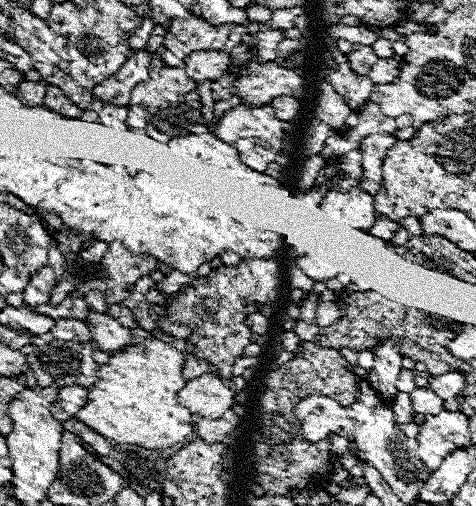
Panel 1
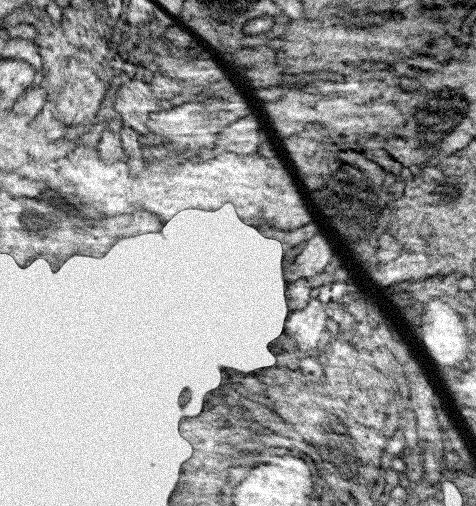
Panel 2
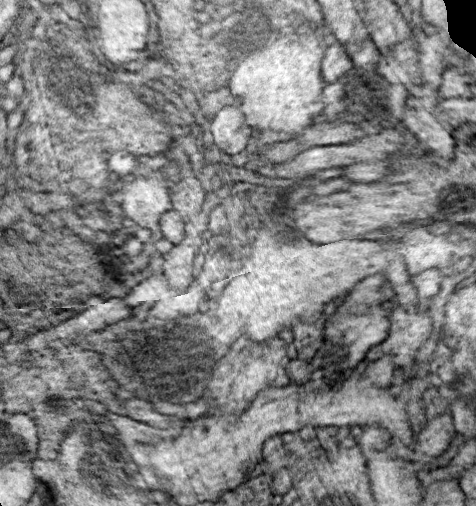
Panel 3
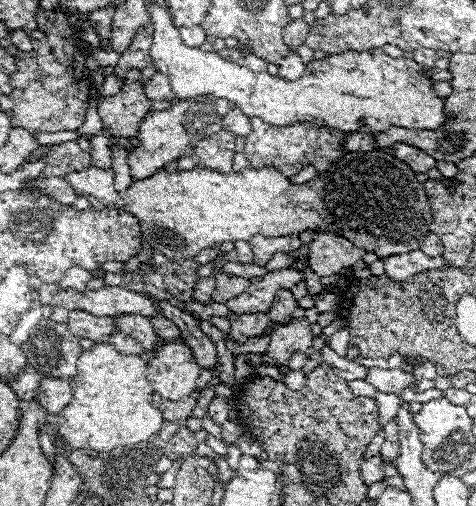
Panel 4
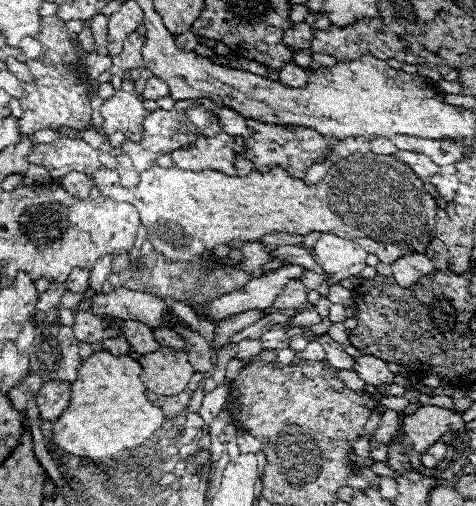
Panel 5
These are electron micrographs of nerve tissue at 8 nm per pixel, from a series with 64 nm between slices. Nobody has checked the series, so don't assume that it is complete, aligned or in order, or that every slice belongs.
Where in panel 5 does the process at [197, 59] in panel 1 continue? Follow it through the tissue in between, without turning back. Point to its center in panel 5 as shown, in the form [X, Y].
[156, 88]

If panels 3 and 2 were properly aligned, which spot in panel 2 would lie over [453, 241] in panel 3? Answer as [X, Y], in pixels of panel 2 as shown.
[83, 187]

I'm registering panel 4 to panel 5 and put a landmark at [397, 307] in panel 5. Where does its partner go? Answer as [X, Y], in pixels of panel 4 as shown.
[386, 304]

